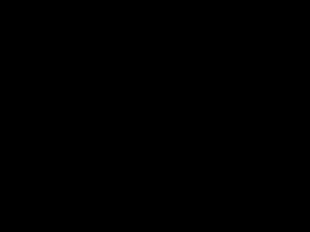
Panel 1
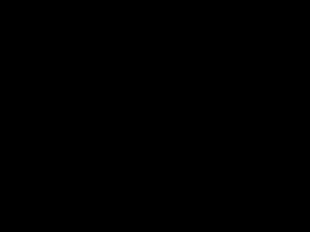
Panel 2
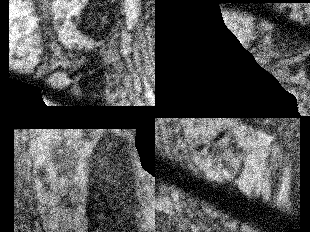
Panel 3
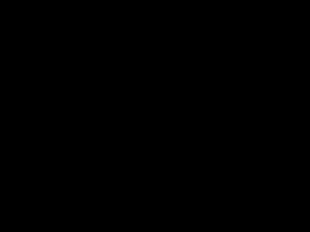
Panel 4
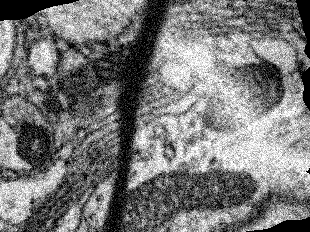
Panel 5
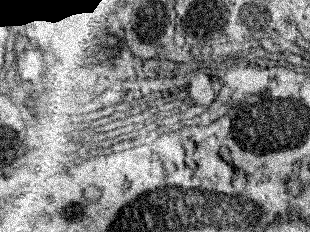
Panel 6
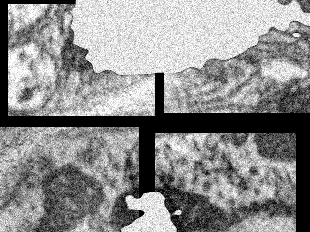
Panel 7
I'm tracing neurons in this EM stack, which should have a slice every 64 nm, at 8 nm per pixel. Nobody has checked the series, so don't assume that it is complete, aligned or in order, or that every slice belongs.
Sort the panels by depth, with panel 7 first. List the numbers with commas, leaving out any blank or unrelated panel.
7, 6, 5, 3

